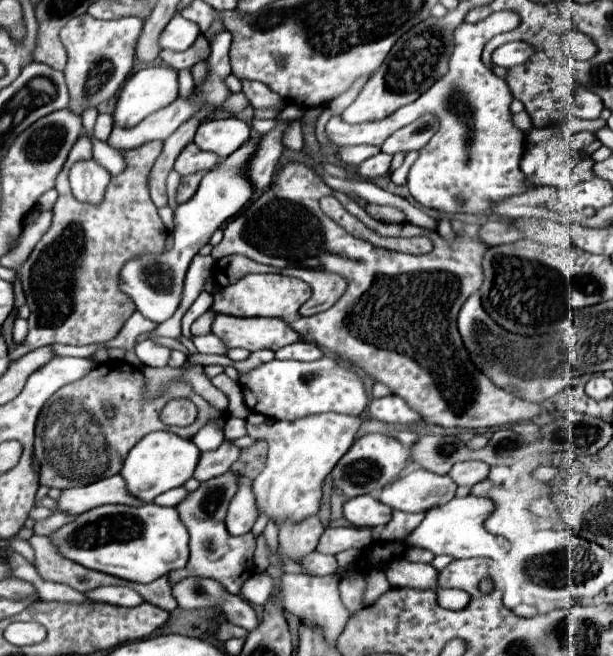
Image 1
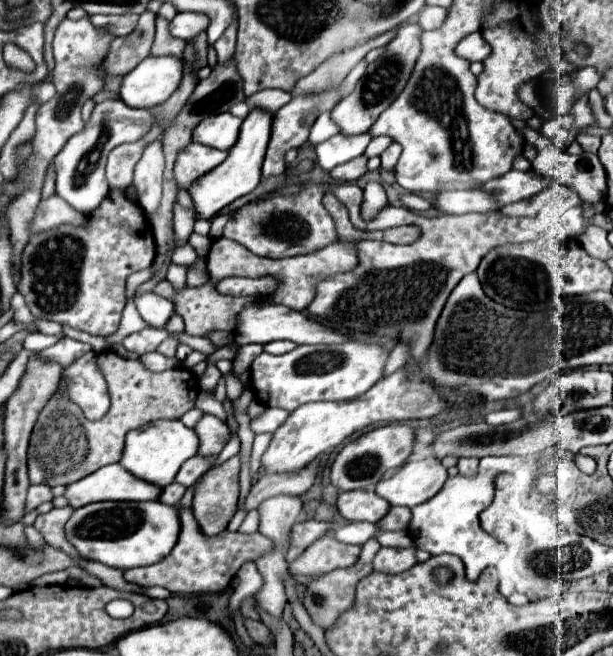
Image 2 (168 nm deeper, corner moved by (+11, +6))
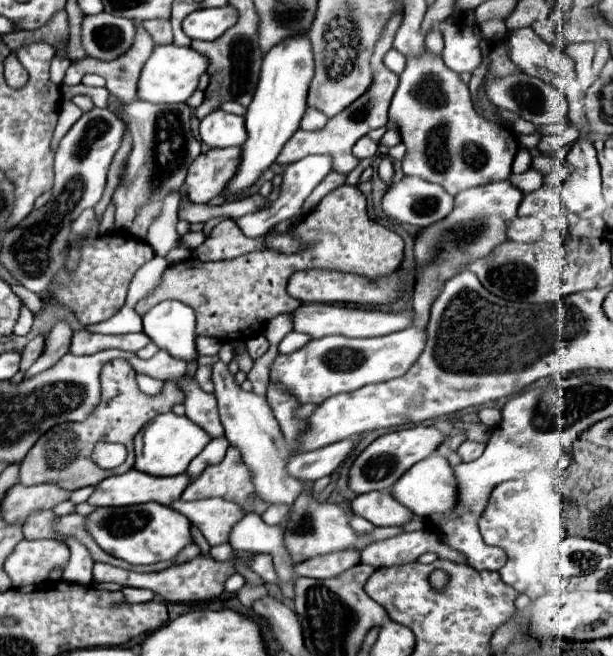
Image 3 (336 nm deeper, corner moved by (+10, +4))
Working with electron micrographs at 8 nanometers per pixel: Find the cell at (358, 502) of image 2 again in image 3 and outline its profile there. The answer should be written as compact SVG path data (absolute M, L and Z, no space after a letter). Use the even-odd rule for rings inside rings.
M373 491L373 493L363 493L357 495L351 501L351 511L367 521L371 521L377 527L383 525L401 525L407 523L413 513L403 507L401 503L397 503L391 493L383 493L383 491Z

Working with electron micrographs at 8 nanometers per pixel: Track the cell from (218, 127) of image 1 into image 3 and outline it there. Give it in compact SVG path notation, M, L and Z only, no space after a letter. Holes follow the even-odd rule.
M219 109L215 113L209 113L201 121L199 135L207 147L241 147L247 139L245 117L231 115Z

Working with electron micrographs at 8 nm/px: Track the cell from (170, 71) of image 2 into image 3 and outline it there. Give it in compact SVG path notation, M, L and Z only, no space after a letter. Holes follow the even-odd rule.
M173 43L167 47L155 47L149 61L143 65L143 71L137 83L137 97L149 103L183 103L197 89L199 77L205 71L207 71L207 59L193 49L177 47Z

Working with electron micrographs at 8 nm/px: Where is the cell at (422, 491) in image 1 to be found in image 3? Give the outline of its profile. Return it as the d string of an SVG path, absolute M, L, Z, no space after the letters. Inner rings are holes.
M429 455L427 459L415 463L409 471L405 471L405 475L401 475L401 479L391 487L391 495L419 517L429 517L433 513L449 511L449 507L453 507L455 495L457 495L453 469L445 457Z

